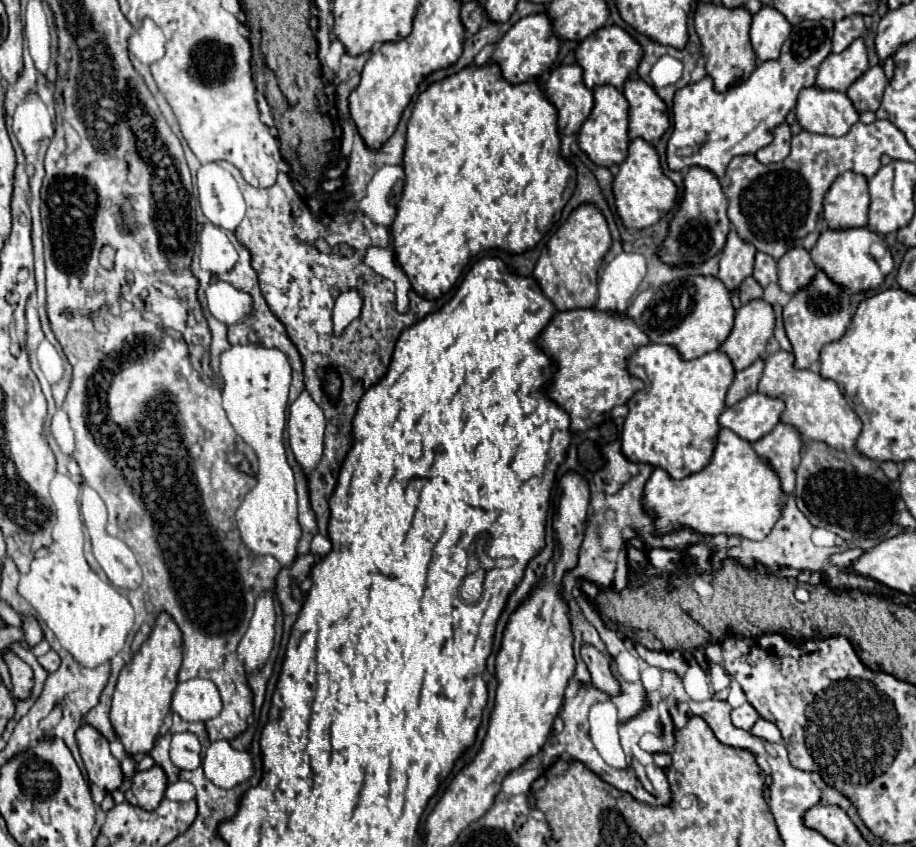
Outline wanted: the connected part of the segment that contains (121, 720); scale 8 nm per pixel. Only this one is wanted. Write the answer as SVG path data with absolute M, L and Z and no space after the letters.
M160 612L156 616L152 634L134 654L132 662L126 664L124 670L120 672L116 692L112 696L110 722L114 726L118 740L124 744L126 754L136 756L138 752L148 752L154 746L160 726L164 724L164 718L170 712L172 694L178 684L180 662L182 662L180 628L176 626L176 622L172 622L172 618L168 618L168 614Z

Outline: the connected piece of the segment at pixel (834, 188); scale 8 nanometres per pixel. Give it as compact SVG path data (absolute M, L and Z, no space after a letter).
M856 172L840 174L824 196L824 220L832 230L860 228L868 224L868 186Z

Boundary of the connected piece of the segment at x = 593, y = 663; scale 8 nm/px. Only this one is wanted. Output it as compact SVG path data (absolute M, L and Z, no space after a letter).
M584 644L582 646L582 660L586 662L588 672L592 674L592 684L598 690L606 692L608 696L618 696L620 694L620 684L614 678L612 664L610 664L610 660L604 654L600 654L594 646Z

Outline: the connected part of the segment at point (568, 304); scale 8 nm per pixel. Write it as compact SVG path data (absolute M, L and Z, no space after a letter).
M592 204L578 206L570 214L570 218L554 232L554 236L546 242L534 268L534 280L538 282L544 296L554 304L558 312L596 306L598 302L596 274L610 244L612 240L610 240L608 224Z

